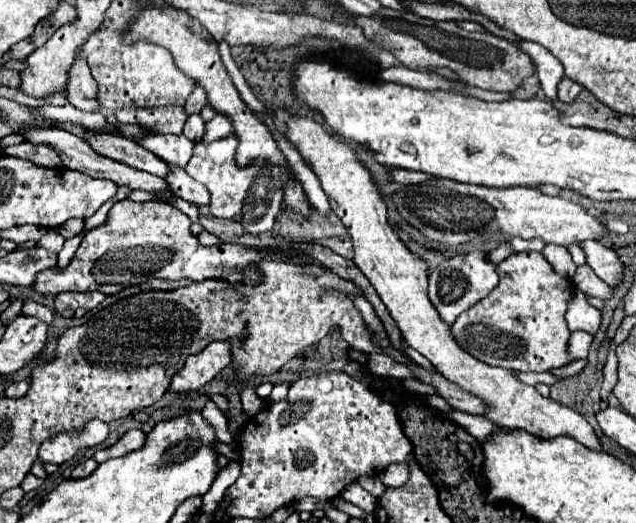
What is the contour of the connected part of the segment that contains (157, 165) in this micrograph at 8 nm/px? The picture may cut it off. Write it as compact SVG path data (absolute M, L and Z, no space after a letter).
M86 132L82 140L86 140L94 148L94 152L98 152L100 156L108 156L116 162L122 162L132 168L140 168L156 176L166 176L166 162L158 158L156 154L152 154L150 150L136 144L134 140L128 140L116 134L108 134L108 132L100 132L100 134Z

